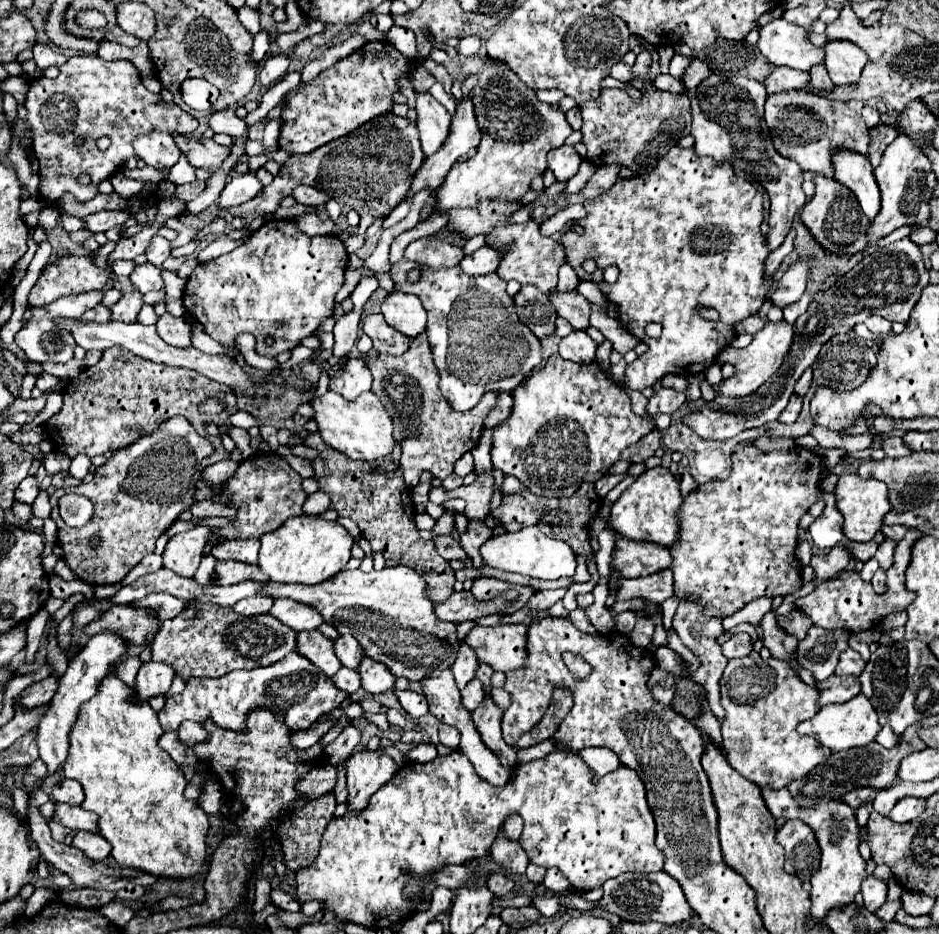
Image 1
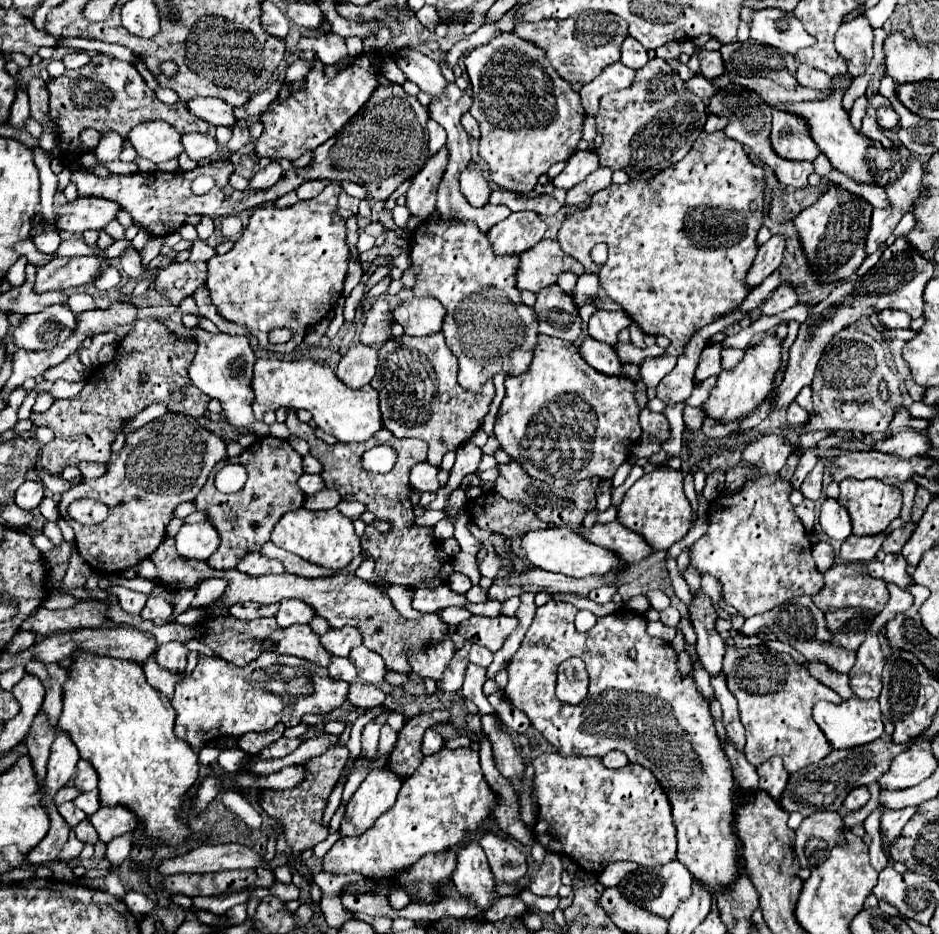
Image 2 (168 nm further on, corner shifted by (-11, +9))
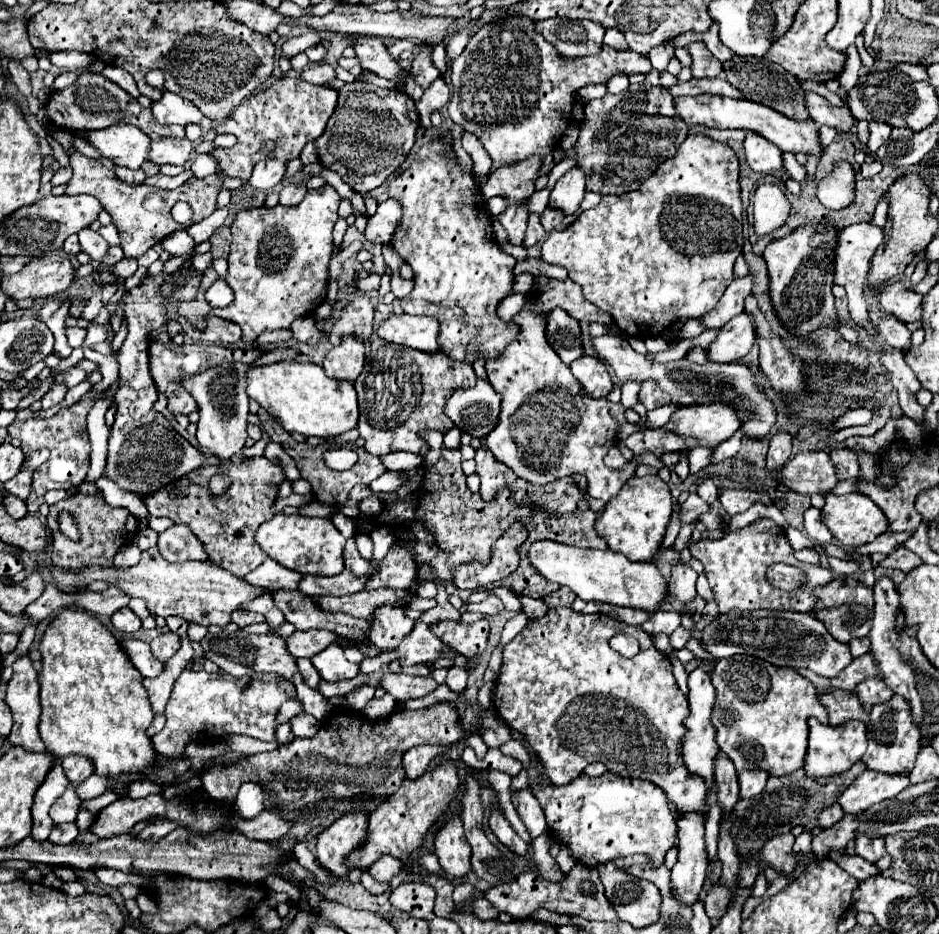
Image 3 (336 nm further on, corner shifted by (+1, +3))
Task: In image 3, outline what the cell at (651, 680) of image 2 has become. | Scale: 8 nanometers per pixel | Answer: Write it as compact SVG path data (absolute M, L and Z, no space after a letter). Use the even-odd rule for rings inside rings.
M550 608L544 618L530 622L510 644L506 644L502 656L504 664L494 688L494 706L512 730L526 734L528 744L540 756L554 784L568 784L578 778L588 764L602 762L614 774L648 780L660 786L678 814L684 810L702 810L706 786L700 778L690 778L690 774L686 774L678 750L678 742L682 740L682 718L686 718L690 708L676 684L668 656L656 650L648 632L640 626L620 626L620 622L600 612L578 614L572 608ZM618 632L638 638L640 652L634 658L624 658L610 648L608 642Z

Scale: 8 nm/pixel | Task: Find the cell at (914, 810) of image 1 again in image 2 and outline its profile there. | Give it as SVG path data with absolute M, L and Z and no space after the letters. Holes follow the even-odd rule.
M900 808L900 810L886 810L882 820L880 820L880 830L882 830L882 844L884 852L888 854L888 844L900 836L904 824L916 814L916 808Z

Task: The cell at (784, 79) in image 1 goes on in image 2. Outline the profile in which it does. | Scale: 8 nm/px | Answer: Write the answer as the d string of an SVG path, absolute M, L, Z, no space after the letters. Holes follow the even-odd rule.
M800 64L794 78L798 80L798 84L806 86L806 88L828 88L830 86L830 76L818 68Z

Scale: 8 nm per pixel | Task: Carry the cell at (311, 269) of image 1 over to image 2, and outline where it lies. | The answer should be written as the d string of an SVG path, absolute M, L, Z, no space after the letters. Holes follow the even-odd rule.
M324 188L320 196L312 200L302 200L290 208L262 206L256 208L244 234L236 240L234 248L224 256L214 256L208 260L208 292L218 308L218 314L232 322L242 324L254 334L264 350L272 352L292 352L304 338L306 326L314 326L328 316L338 298L342 296L344 278L348 274L350 248L346 244L346 222L336 214L338 194L342 188ZM272 328L292 330L292 338L286 344L270 344L268 332Z

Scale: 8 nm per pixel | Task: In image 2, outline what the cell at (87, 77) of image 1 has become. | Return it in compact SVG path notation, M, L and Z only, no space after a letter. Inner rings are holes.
M96 54L86 66L78 70L66 70L62 76L50 78L46 86L50 92L50 118L58 128L62 162L78 156L80 152L86 152L86 146L80 142L80 132L84 128L96 128L100 134L118 132L124 140L136 124L148 120L164 120L180 134L208 132L210 128L210 124L188 110L188 104L184 100L178 100L174 104L164 104L162 100L158 100L154 90L146 86L134 64L118 60L114 56Z

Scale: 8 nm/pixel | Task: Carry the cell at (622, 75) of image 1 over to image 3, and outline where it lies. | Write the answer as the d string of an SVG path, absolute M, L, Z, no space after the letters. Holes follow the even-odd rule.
M608 28L608 30L606 30L606 34L604 34L604 44L614 46L616 50L626 50L626 48L628 48L628 46L626 46L626 40L624 40L622 34L620 34L620 30L614 30L614 28Z

